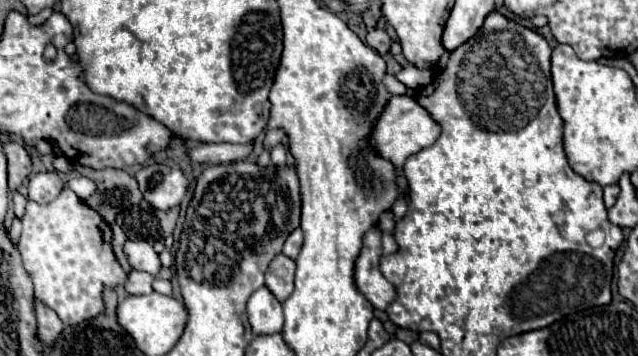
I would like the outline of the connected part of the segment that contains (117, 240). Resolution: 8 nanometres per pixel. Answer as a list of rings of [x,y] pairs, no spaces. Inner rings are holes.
[[[112,225],[112,247],[114,247],[116,259],[120,261],[122,269],[128,273],[132,270],[132,268],[130,265],[128,265],[128,261],[126,261],[124,253],[122,253],[122,245],[124,245],[124,241],[126,241],[126,235],[124,235],[124,231],[122,231],[118,225]]]

